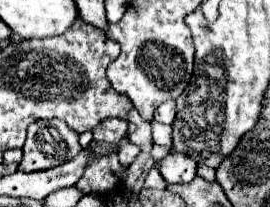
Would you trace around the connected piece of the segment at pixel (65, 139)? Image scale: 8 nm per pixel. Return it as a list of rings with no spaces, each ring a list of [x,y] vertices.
[[[34,121],[28,127],[28,137],[22,147],[24,159],[20,161],[18,169],[26,173],[52,169],[54,165],[62,165],[62,161],[70,161],[78,149],[82,149],[78,135],[64,121]]]

